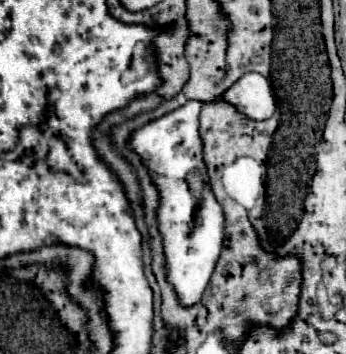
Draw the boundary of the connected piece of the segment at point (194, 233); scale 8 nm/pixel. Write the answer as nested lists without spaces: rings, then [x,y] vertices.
[[[188,101],[184,107],[140,127],[130,139],[130,147],[144,159],[154,185],[160,189],[158,225],[164,239],[168,281],[182,305],[194,305],[200,301],[224,245],[224,215],[218,201],[210,189],[206,189],[202,201],[198,201],[190,187],[190,175],[206,171],[198,135],[200,109],[200,101]]]

